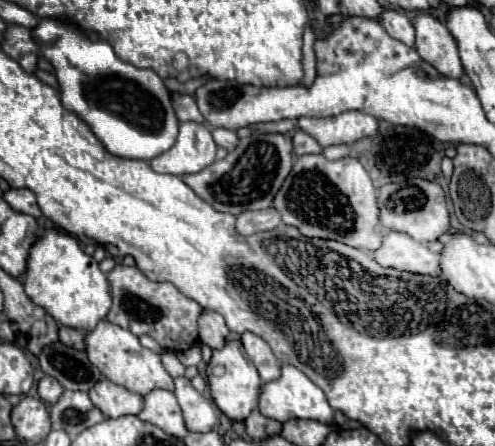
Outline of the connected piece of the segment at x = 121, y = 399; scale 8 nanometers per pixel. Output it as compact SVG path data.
M100 379L88 391L92 403L106 415L106 417L120 417L120 415L138 415L142 407L142 397L108 381Z

